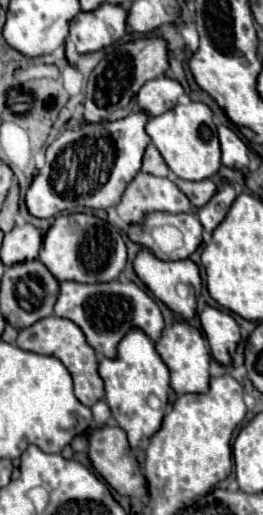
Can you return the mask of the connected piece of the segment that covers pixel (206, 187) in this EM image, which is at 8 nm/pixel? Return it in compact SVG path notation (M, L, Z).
M174 179L178 189L192 201L194 207L204 207L210 197L216 193L216 183L210 179L204 181L186 181L186 179Z

